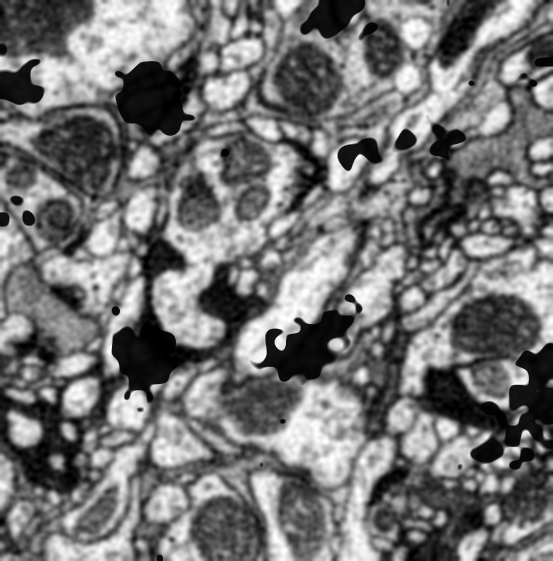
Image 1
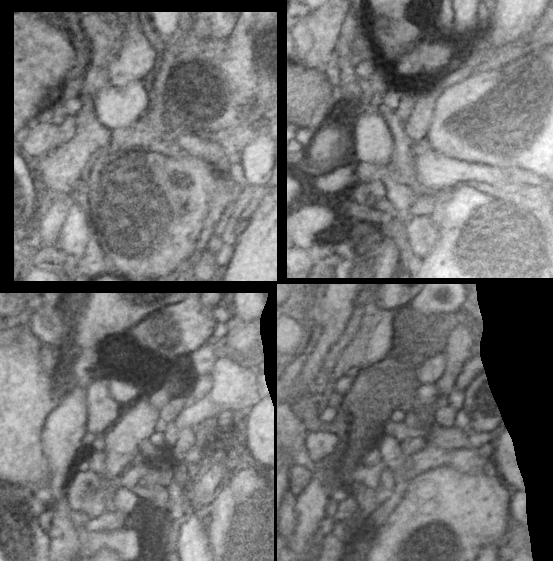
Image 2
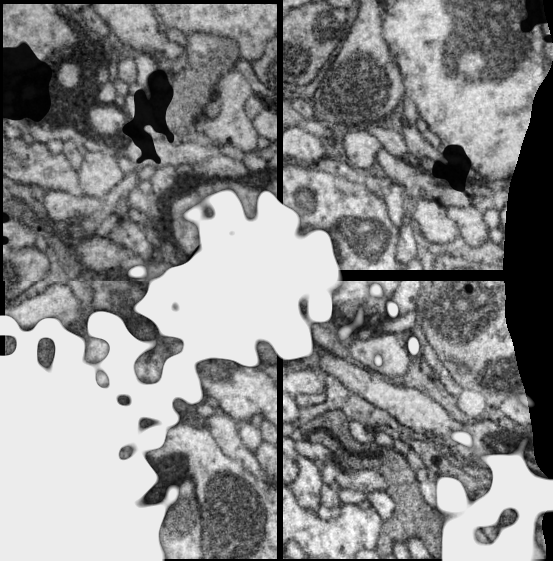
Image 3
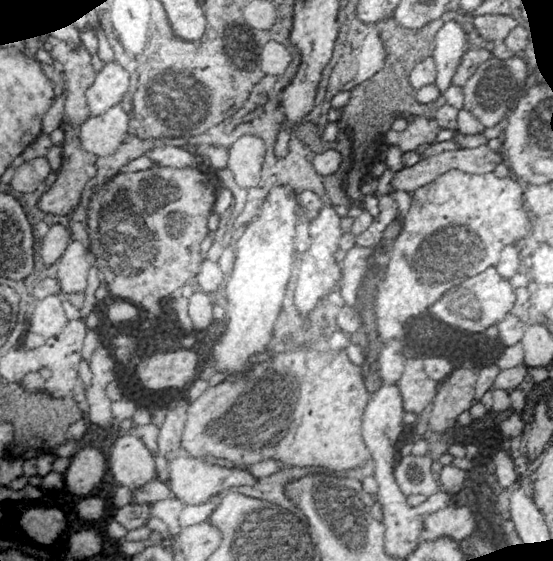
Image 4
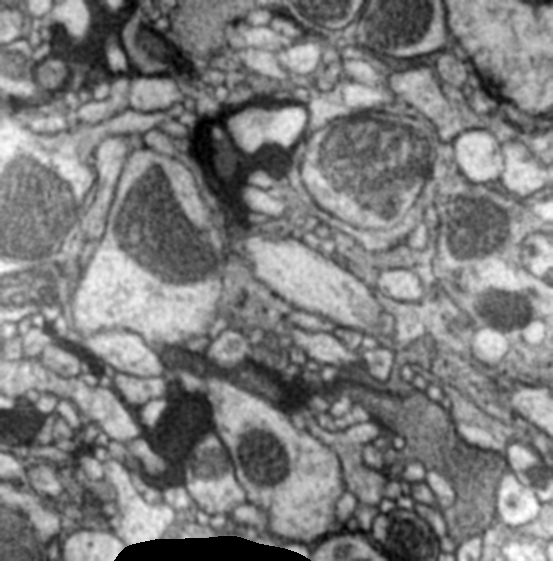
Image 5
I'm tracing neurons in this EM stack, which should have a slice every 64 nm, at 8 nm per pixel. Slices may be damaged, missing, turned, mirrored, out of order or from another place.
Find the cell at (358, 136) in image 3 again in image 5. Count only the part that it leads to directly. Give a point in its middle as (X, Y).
(359, 72)

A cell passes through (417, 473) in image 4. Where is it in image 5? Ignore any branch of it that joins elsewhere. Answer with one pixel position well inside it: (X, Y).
(59, 359)

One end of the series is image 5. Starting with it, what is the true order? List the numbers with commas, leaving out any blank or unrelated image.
5, 2, 4, 1, 3

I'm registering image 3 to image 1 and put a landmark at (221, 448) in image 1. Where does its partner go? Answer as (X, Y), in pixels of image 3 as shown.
(77, 269)

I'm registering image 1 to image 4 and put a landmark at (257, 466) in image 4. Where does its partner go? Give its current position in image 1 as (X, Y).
(242, 454)

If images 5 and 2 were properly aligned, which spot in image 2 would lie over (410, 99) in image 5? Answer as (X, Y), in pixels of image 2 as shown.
(73, 175)

